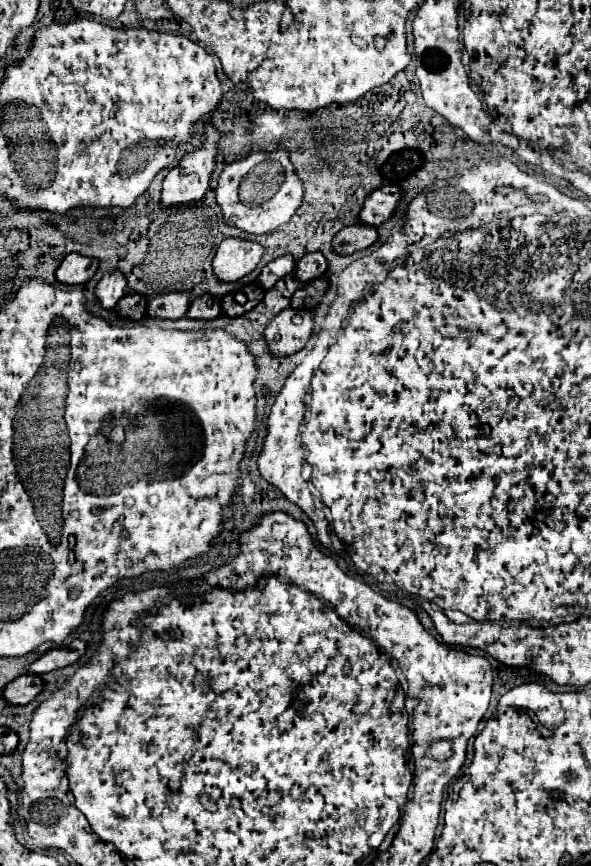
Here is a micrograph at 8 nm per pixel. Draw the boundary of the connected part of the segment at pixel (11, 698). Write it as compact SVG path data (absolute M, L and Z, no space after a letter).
M24 674L24 676L18 676L6 684L4 700L14 706L26 706L42 692L42 688L44 688L44 682L40 676Z

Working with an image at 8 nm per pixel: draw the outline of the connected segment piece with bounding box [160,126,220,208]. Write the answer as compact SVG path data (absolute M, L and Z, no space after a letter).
M206 126L202 138L204 138L202 148L186 154L182 162L166 174L160 196L160 204L164 208L190 206L204 198L210 184L210 174L216 166L214 158L220 132L214 130L212 126Z

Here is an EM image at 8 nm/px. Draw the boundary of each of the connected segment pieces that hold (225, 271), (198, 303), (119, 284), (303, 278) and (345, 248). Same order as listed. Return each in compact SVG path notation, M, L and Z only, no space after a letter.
M226 238L218 246L218 252L212 260L214 276L220 282L236 282L256 268L262 254L264 254L264 248L258 242Z
M204 294L202 298L196 298L190 302L190 308L188 308L188 318L194 318L194 320L214 320L218 318L222 312L220 308L220 300L218 298L210 298L210 294Z
M116 270L116 272L104 274L94 290L98 304L106 310L112 310L116 306L116 302L124 296L124 288L126 288L126 278L122 272Z
M318 252L314 254L306 254L302 258L296 260L296 266L294 266L294 280L298 280L300 284L308 284L316 278L322 278L324 272L326 272L328 264L326 264L326 258Z
M362 224L346 226L334 236L332 250L340 256L348 256L358 250L366 250L370 244L374 244L376 238L378 238L378 232L372 226L362 226Z

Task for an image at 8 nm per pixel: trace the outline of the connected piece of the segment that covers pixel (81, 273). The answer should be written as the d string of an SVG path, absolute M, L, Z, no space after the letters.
M68 254L56 270L56 280L60 284L84 284L98 270L98 260L80 254Z

